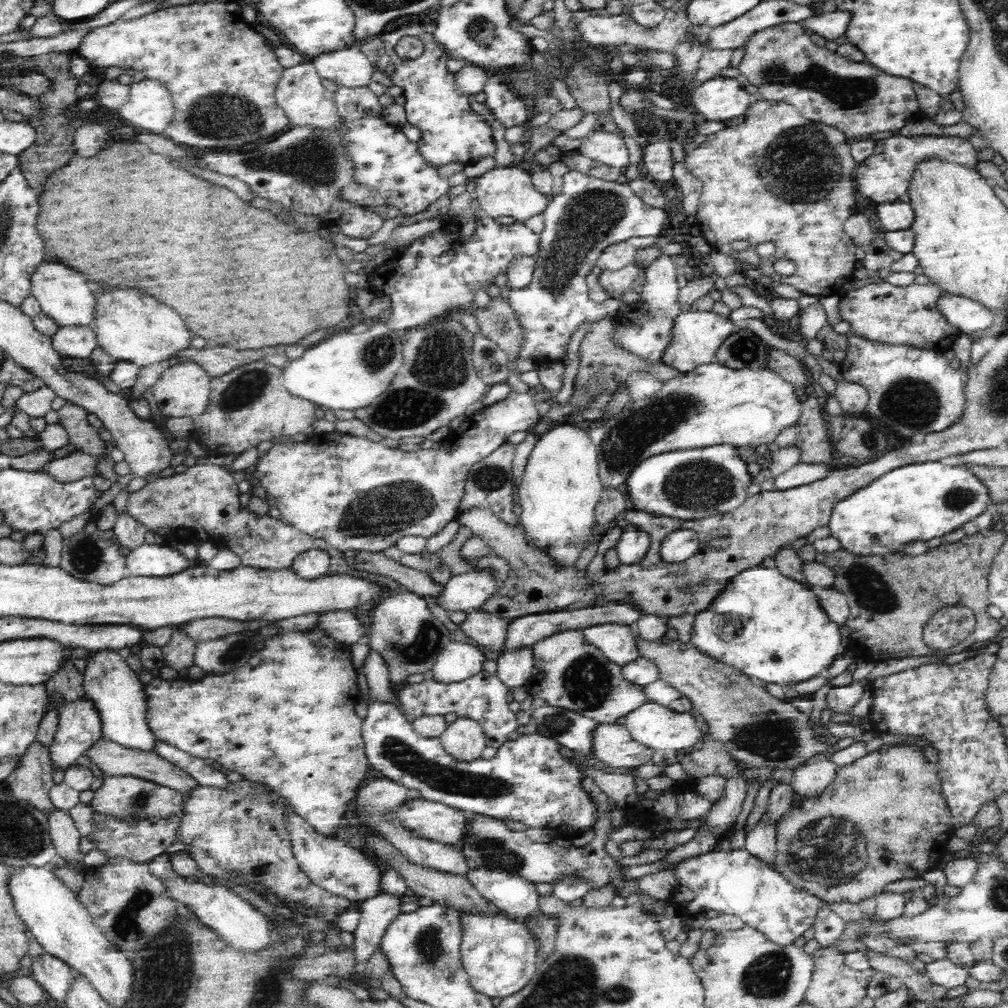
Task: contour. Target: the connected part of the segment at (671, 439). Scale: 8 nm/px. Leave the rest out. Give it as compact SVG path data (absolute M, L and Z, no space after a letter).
M718 361L700 365L687 373L663 382L662 388L657 390L640 405L623 408L607 423L595 423L589 431L590 439L598 450L599 477L603 488L614 488L625 484L632 468L643 459L654 454L662 454L666 450L686 450L690 448L704 448L706 446L732 445L756 446L770 444L776 436L798 422L802 412L802 401L794 394L794 386L782 379L775 371L763 366L754 370L750 366L737 368L726 367Z

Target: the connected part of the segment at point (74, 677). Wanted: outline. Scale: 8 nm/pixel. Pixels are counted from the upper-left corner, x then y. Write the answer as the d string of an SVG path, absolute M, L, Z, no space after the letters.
M72 659L61 661L61 666L45 682L49 694L61 694L65 702L74 702L85 696L82 673L78 672Z

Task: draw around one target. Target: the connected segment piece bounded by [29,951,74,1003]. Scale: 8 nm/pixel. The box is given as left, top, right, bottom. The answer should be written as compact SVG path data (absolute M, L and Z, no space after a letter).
M46 951L42 956L32 957L32 960L32 968L29 972L31 977L46 988L52 999L58 1003L65 1003L66 988L74 978L72 967L58 956Z

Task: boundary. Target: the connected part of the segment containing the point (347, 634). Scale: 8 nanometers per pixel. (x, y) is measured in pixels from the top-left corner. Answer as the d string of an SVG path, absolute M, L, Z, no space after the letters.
M330 610L321 613L317 624L338 643L344 643L347 646L354 642L362 642L366 634L365 626L352 610Z

